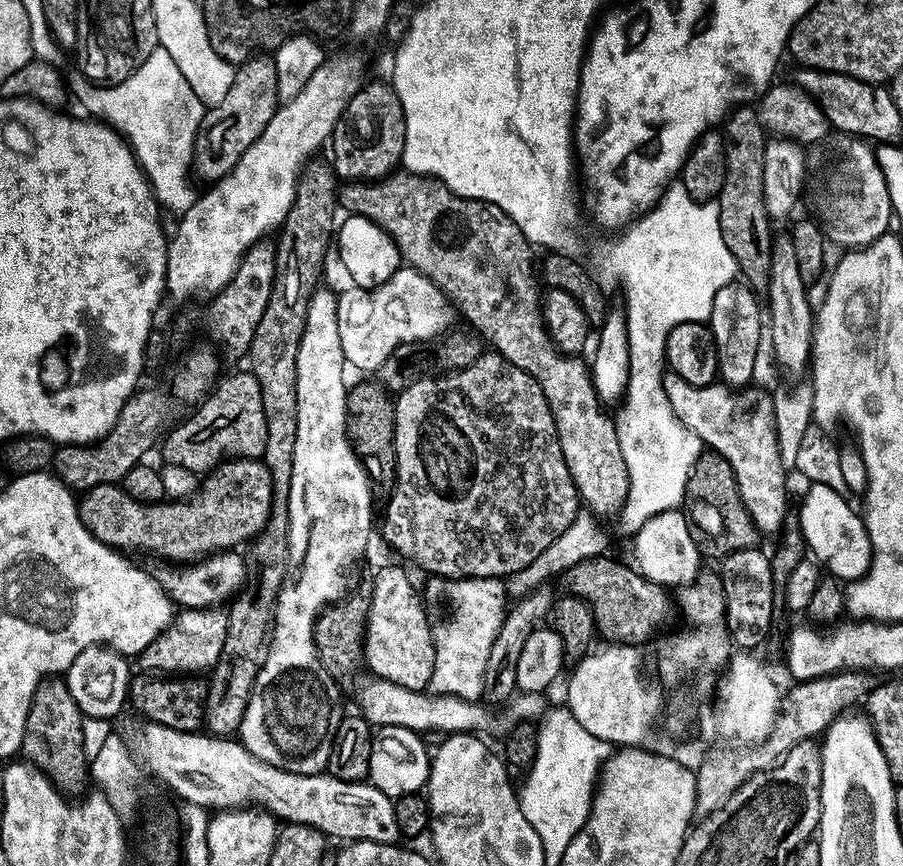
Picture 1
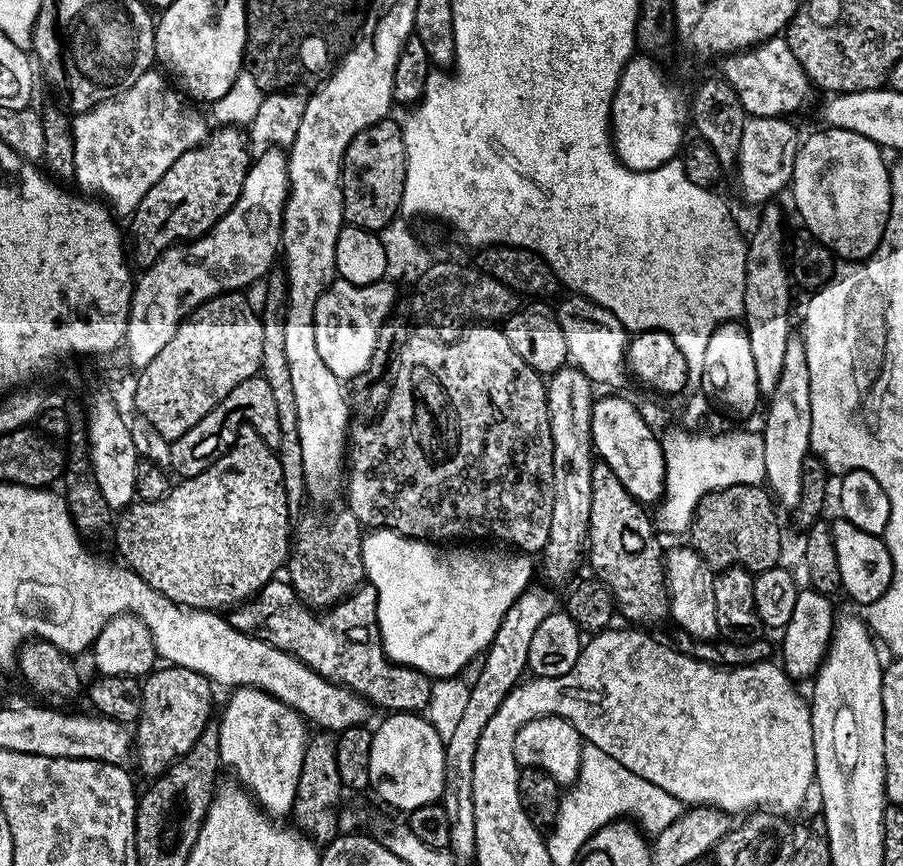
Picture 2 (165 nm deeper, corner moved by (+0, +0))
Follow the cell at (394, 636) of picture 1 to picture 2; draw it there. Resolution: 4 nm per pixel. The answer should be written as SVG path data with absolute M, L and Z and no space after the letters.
M274 578L255 596L235 605L226 619L237 632L256 636L278 650L289 652L320 676L363 696L369 705L417 714L428 707L433 683L430 677L403 664L392 663L380 645L376 630L376 592L371 586L357 588L340 603L317 614L297 596L287 579Z

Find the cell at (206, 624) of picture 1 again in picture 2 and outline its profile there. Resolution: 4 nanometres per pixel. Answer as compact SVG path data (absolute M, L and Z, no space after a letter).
M153 670L143 677L140 719L134 725L134 756L140 759L140 768L148 778L168 771L181 756L185 756L205 728L209 727L211 720L208 719L212 716L212 681L187 670L160 671Z

